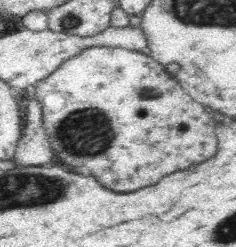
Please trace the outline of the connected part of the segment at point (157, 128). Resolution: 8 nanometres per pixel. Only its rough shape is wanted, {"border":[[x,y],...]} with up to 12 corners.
{"border":[[91,48],[34,88],[56,162],[132,194],[216,154],[151,55]]}

